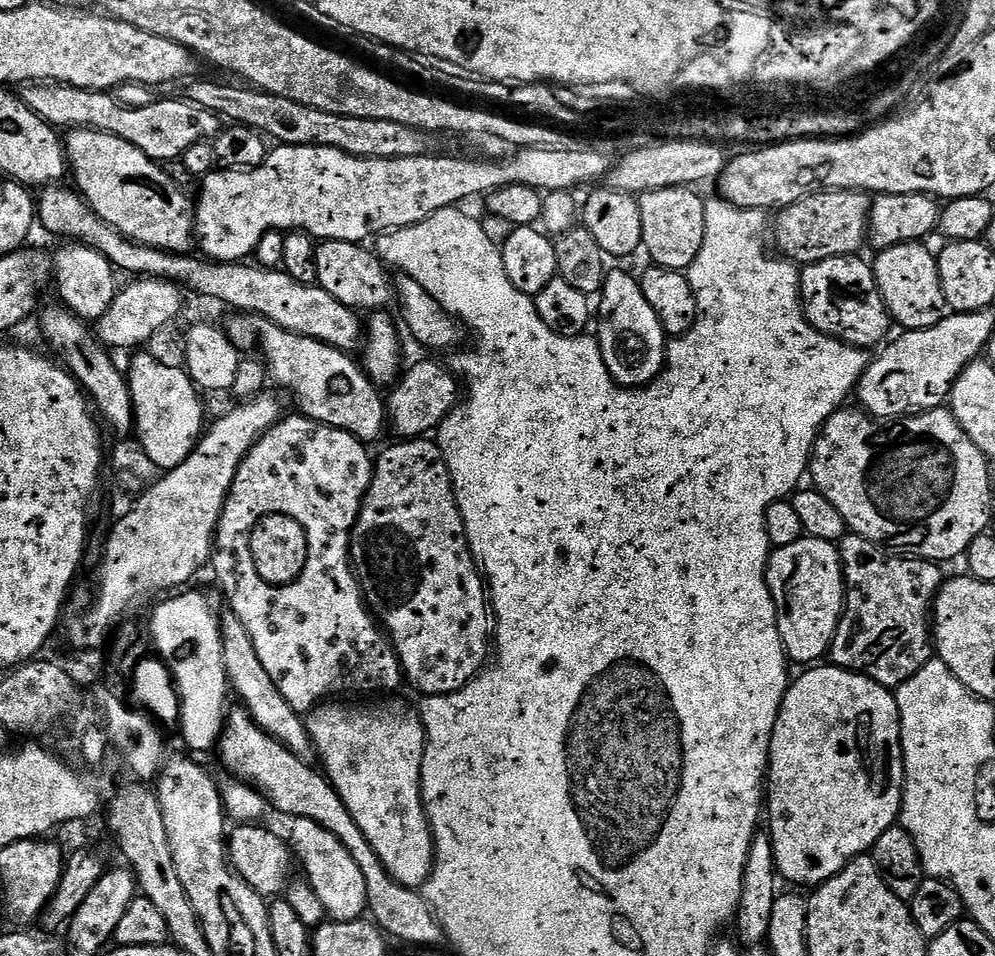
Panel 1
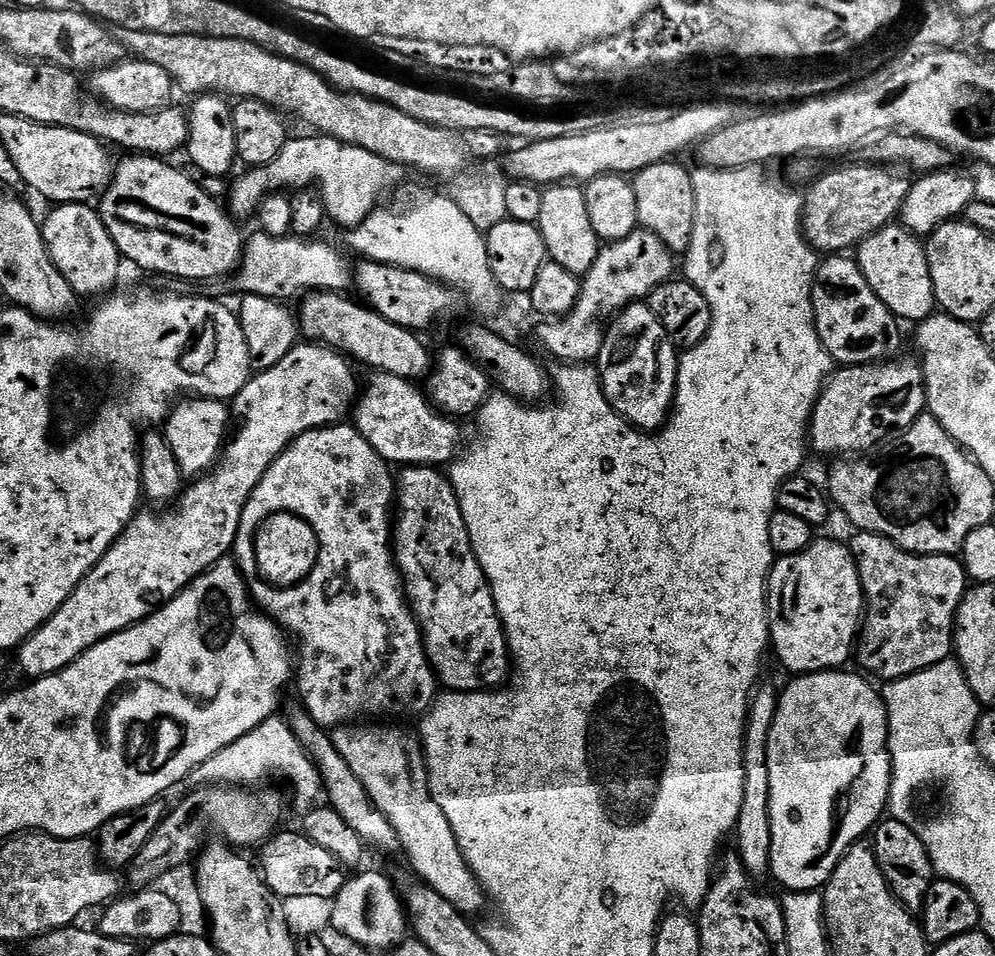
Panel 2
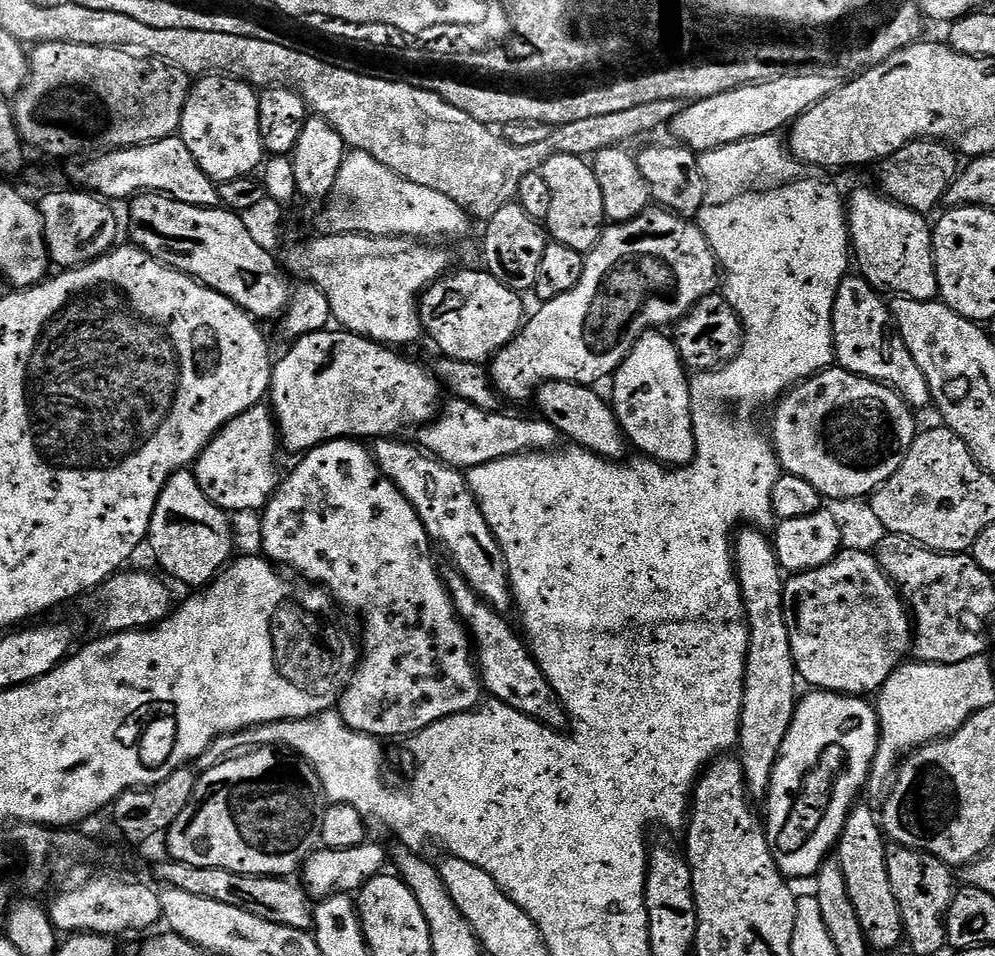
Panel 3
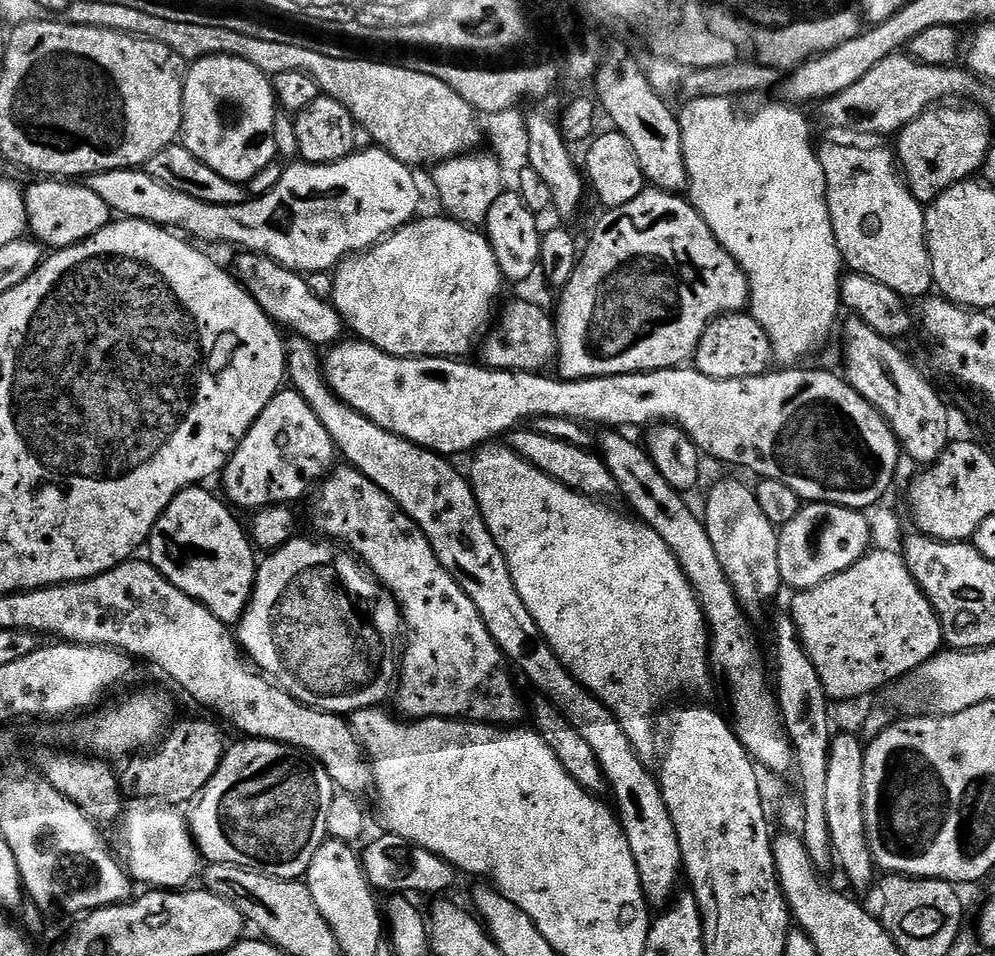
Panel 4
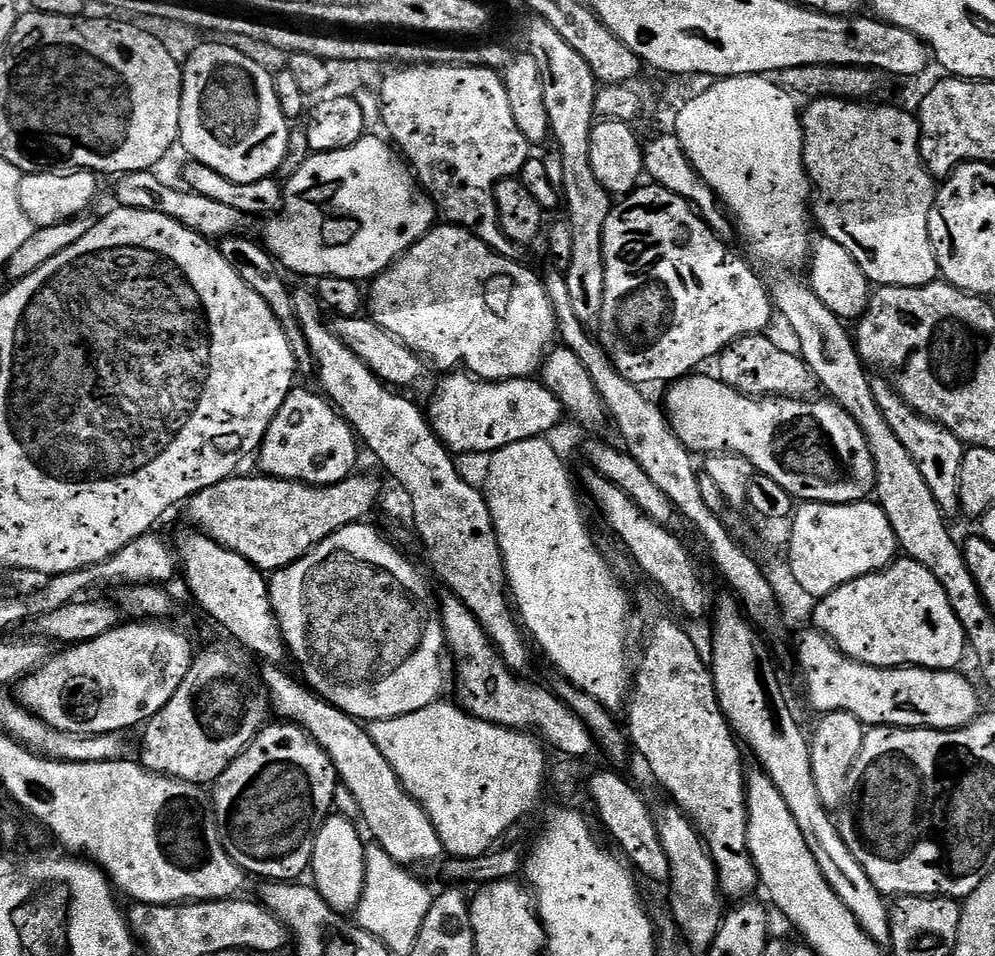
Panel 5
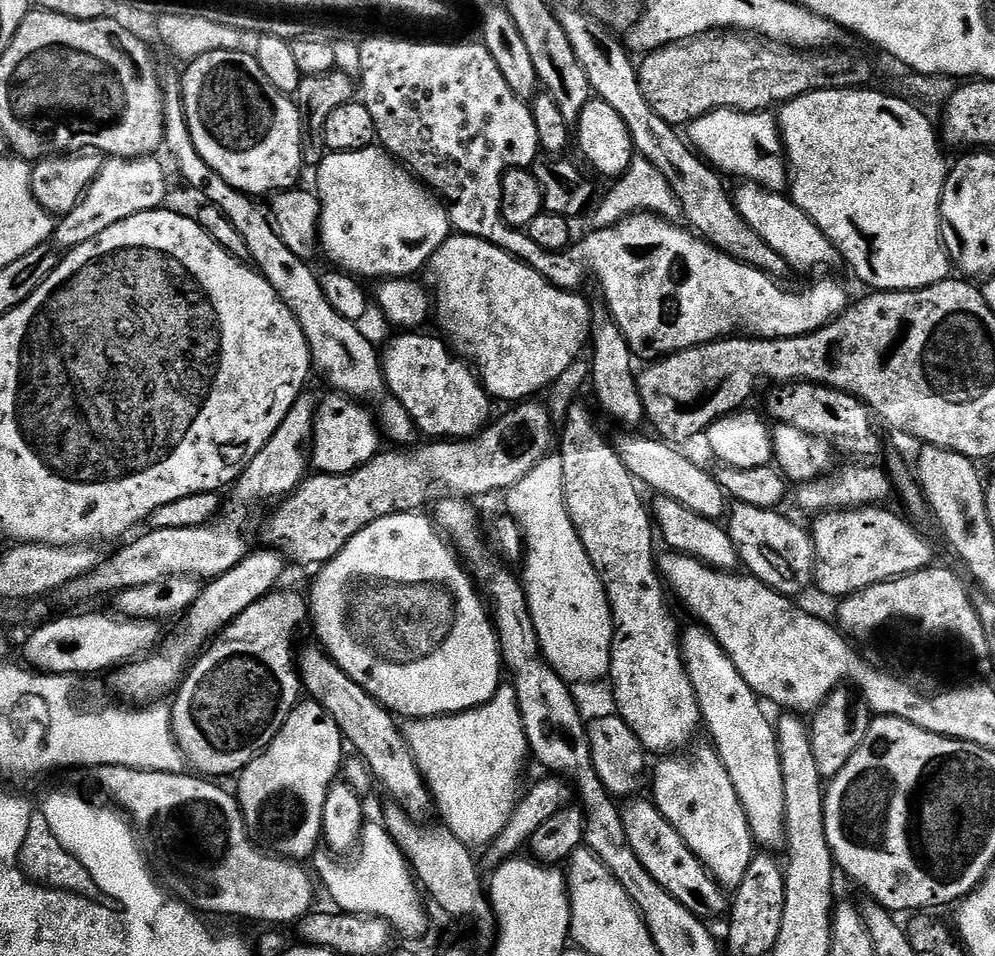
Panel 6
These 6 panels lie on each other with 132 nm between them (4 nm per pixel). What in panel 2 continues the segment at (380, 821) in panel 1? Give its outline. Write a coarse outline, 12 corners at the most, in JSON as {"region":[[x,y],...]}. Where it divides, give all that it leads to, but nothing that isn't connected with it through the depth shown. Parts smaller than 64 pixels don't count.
{"region":[[353,722],[332,745],[399,851],[459,912],[486,904],[428,785],[424,745]]}

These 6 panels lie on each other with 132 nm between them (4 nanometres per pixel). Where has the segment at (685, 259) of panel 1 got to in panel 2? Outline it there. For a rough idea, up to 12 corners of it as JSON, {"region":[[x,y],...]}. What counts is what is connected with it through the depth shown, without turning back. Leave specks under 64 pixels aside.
{"region":[[680,162],[631,177],[638,224],[673,254],[694,234],[693,173]]}

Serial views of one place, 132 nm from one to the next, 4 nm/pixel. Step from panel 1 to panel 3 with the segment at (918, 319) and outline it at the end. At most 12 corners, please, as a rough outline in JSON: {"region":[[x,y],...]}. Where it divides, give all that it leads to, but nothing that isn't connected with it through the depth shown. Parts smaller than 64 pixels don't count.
{"region":[[860,188],[847,201],[859,275],[914,302],[937,295],[921,213]]}

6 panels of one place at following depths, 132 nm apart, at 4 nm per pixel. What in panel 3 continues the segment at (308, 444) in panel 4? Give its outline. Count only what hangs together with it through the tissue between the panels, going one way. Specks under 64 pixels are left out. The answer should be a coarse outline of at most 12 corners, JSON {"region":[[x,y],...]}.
{"region":[[261,402],[202,450],[201,490],[229,514],[275,494],[278,424]]}

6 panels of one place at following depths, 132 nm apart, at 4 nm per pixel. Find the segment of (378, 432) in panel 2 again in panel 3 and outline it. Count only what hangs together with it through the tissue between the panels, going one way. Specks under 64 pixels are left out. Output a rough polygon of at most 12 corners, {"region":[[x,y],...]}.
{"region":[[452,398],[419,443],[457,470],[557,447],[543,418]]}

